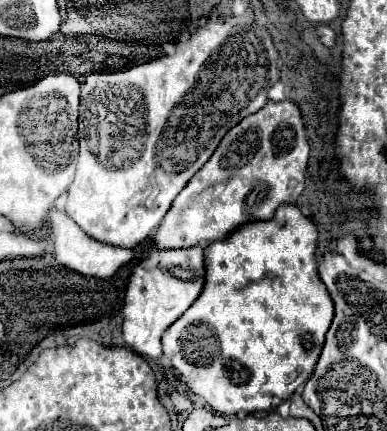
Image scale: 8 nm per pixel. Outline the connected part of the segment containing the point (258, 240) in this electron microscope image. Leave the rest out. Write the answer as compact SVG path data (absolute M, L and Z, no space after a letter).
M284 203L278 207L276 215L268 221L256 221L256 223L244 223L240 225L236 231L232 231L232 235L228 235L222 241L212 241L204 247L204 269L206 269L206 281L204 281L204 293L198 295L196 303L192 303L192 307L188 307L188 311L184 311L184 315L180 315L180 319L176 323L172 323L166 333L162 335L162 347L164 347L164 355L170 359L172 369L180 375L182 383L194 391L196 395L204 397L208 401L208 405L220 413L226 415L234 415L234 413L254 413L254 411L274 411L282 399L288 399L298 385L306 383L308 377L314 371L314 365L318 361L320 349L324 345L324 335L332 323L334 317L334 305L332 299L326 291L326 285L320 281L318 277L318 261L316 261L316 241L318 241L318 231L316 225L302 215L302 211L292 203Z

